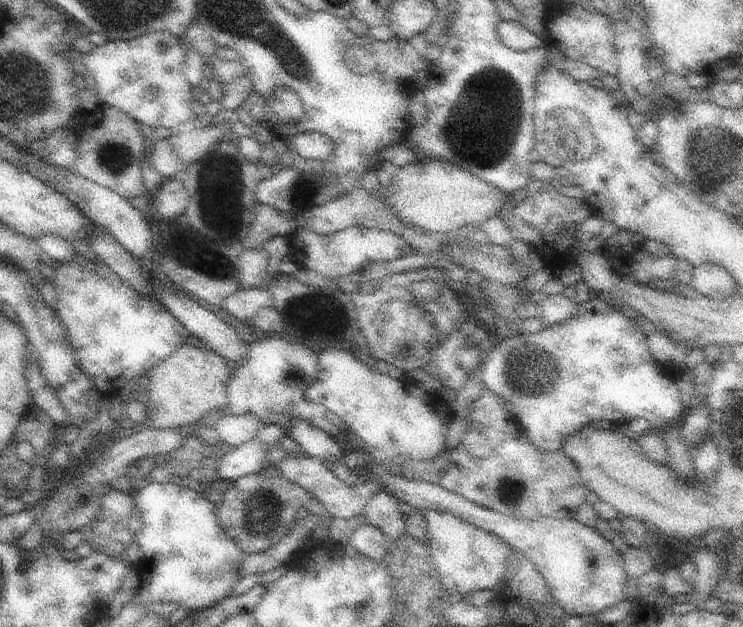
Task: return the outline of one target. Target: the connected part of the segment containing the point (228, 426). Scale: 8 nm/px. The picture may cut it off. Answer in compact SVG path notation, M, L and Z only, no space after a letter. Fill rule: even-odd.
M247 414L245 416L225 416L215 426L217 436L223 440L223 444L229 444L233 448L239 448L241 444L257 436L259 428L263 428L263 424L255 416L247 416Z

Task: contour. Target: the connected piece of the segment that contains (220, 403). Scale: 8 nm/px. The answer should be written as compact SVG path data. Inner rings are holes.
M183 344L177 352L173 352L167 360L157 364L149 374L149 402L147 406L147 426L155 430L171 430L171 428L189 428L199 424L201 418L207 418L215 412L221 412L227 404L227 382L233 376L231 362L221 358L219 354L195 348L191 344Z

